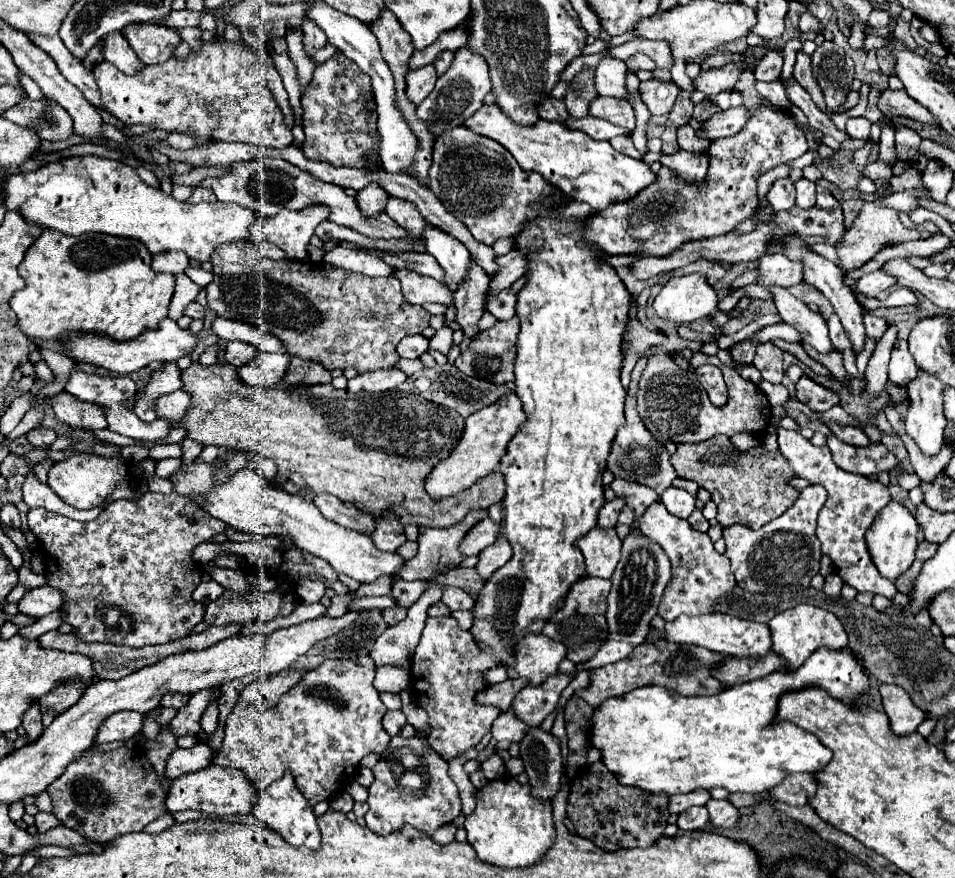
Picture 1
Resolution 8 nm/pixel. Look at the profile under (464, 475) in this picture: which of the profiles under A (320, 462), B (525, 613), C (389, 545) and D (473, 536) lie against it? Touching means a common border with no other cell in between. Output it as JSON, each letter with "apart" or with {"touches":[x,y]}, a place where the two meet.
{"A":{"touches":[443,460]},"B":{"touches":[517,430]},"C":"apart","D":"apart"}

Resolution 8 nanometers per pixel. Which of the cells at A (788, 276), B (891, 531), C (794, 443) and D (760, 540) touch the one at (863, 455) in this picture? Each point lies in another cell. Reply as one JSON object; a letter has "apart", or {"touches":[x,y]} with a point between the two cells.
{"A":"apart","B":"apart","C":{"touches":[842,467]},"D":"apart"}

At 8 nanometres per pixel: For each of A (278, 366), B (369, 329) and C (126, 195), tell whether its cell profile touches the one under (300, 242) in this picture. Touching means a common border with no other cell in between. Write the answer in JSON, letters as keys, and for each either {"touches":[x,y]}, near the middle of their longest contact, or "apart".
{"A":"apart","B":{"touches":[296,259]},"C":{"touches":[251,226]}}

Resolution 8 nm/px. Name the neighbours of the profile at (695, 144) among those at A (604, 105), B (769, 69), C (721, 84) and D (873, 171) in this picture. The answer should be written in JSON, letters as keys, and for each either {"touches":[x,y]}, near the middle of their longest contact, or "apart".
{"A":"apart","B":"apart","C":"apart","D":"apart"}

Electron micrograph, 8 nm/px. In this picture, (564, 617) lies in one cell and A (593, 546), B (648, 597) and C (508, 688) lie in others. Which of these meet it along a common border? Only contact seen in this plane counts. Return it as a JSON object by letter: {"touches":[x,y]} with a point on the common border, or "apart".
{"A":{"touches":[598,577]},"B":{"touches":[607,623]},"C":"apart"}

